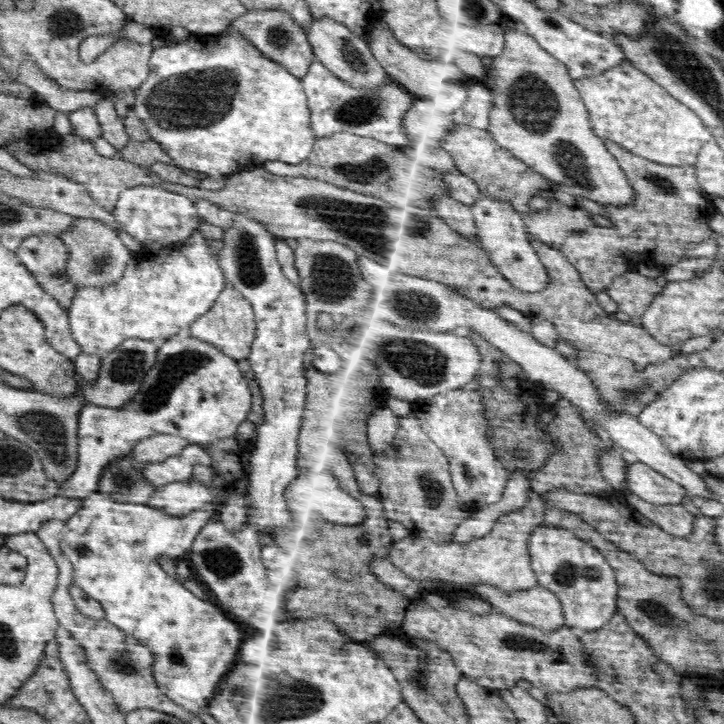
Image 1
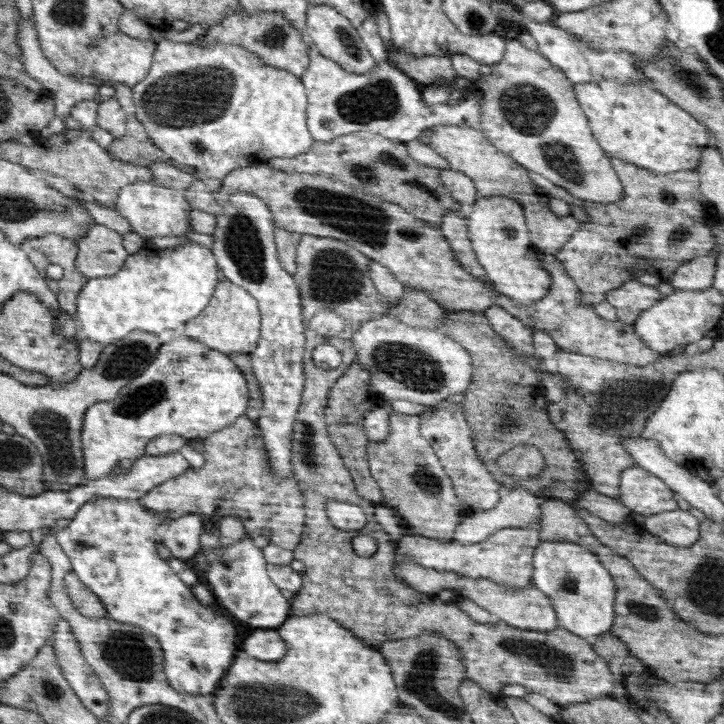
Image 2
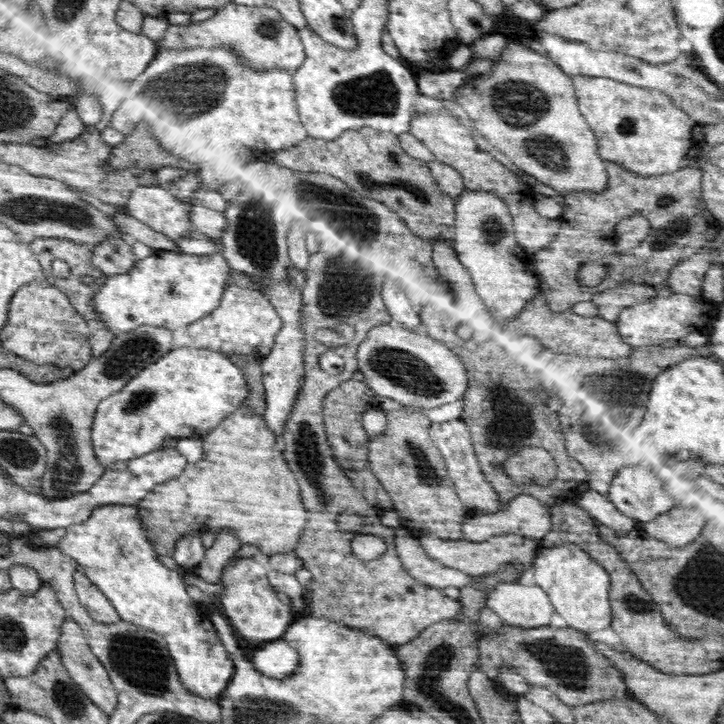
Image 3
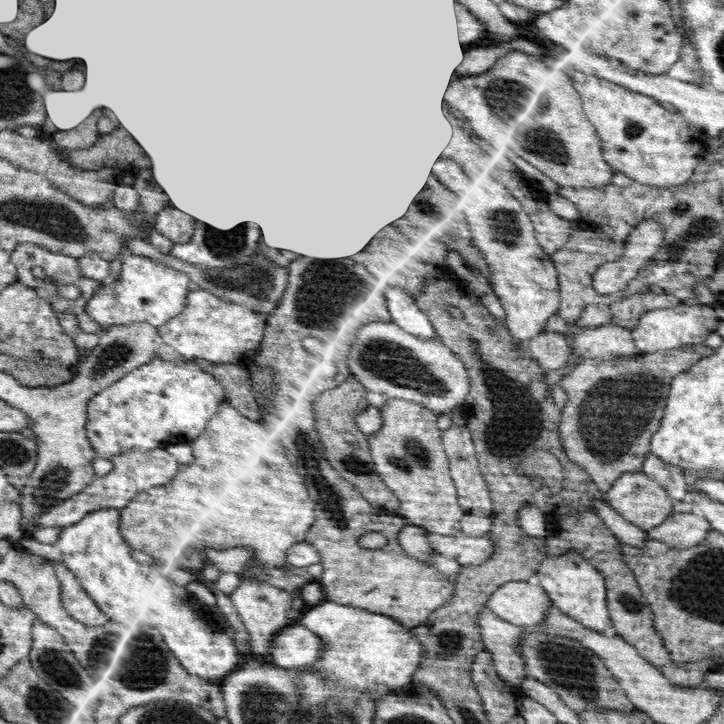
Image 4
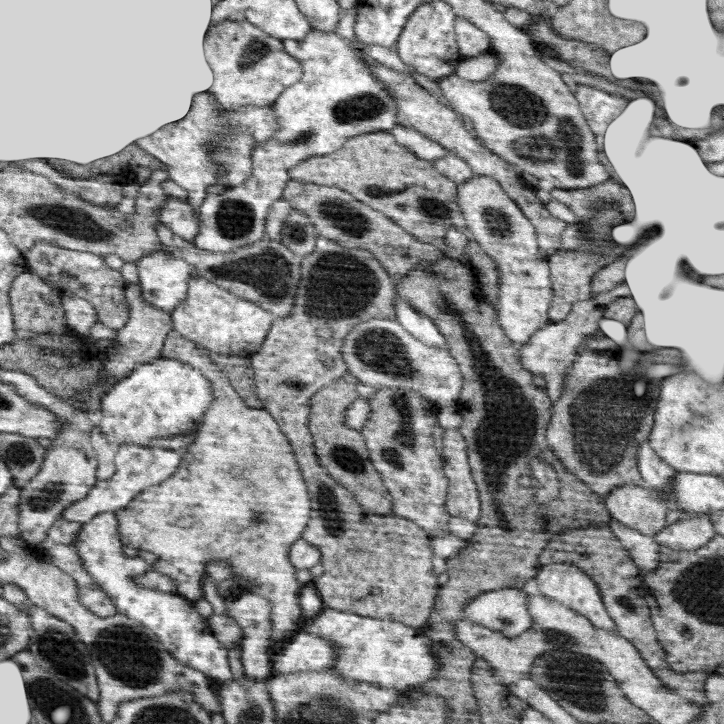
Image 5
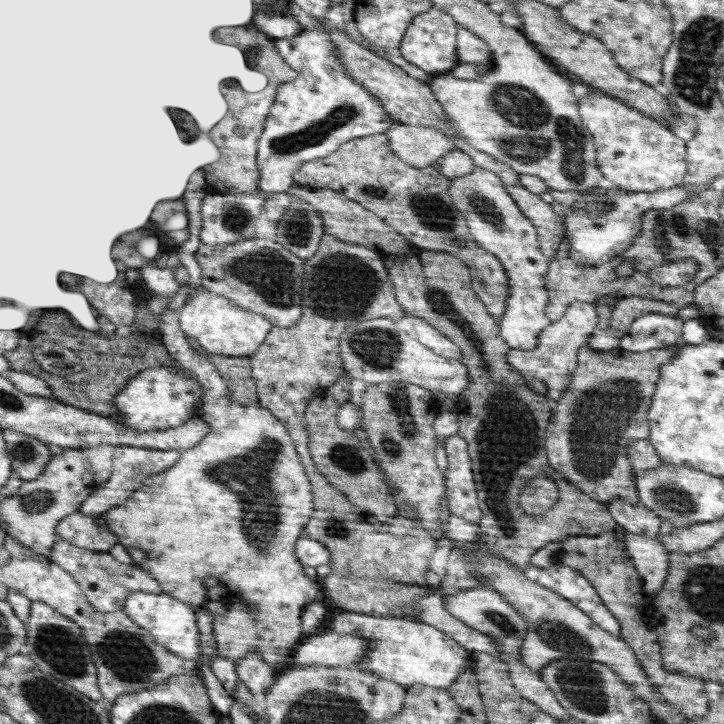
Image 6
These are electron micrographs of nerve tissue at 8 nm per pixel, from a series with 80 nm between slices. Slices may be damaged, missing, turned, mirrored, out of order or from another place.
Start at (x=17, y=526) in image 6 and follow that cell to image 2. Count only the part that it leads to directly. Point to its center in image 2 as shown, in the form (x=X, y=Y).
(x=52, y=416)

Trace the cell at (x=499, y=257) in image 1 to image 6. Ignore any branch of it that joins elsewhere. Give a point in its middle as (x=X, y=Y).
(x=496, y=223)

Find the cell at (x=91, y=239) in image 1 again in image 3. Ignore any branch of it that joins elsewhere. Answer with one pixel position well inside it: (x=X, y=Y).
(x=113, y=258)

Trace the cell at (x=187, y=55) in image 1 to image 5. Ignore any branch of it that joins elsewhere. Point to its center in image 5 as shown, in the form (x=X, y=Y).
(x=179, y=125)

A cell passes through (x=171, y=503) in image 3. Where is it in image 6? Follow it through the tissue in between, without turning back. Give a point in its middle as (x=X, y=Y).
(x=232, y=509)

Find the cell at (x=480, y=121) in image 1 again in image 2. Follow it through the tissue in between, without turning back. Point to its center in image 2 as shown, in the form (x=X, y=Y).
(x=386, y=102)

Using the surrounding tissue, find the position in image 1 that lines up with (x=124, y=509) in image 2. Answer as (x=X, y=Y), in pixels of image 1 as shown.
(x=123, y=514)

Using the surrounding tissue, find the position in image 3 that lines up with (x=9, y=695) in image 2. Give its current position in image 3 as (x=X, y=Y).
(x=25, y=699)

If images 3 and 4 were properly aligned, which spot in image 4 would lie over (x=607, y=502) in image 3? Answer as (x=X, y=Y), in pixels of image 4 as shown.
(x=610, y=502)

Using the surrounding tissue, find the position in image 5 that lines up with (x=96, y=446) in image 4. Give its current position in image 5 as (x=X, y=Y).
(x=100, y=448)

